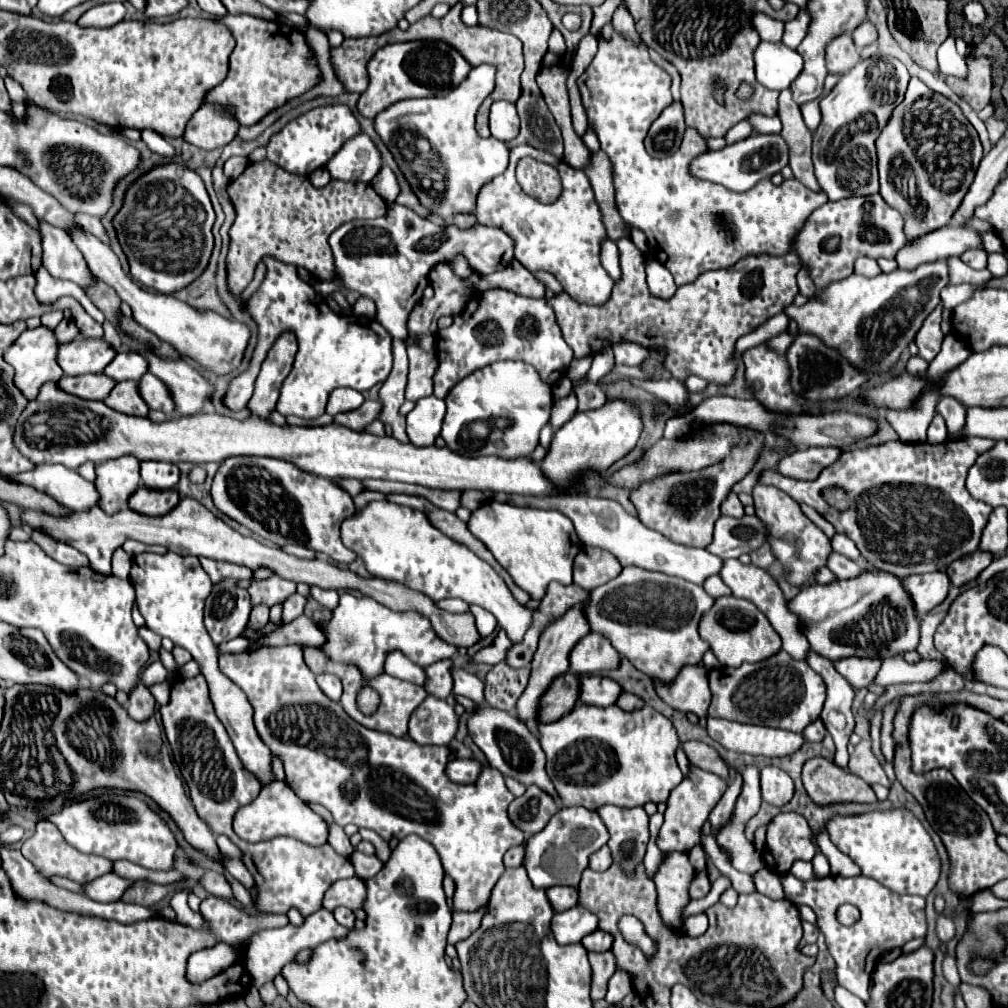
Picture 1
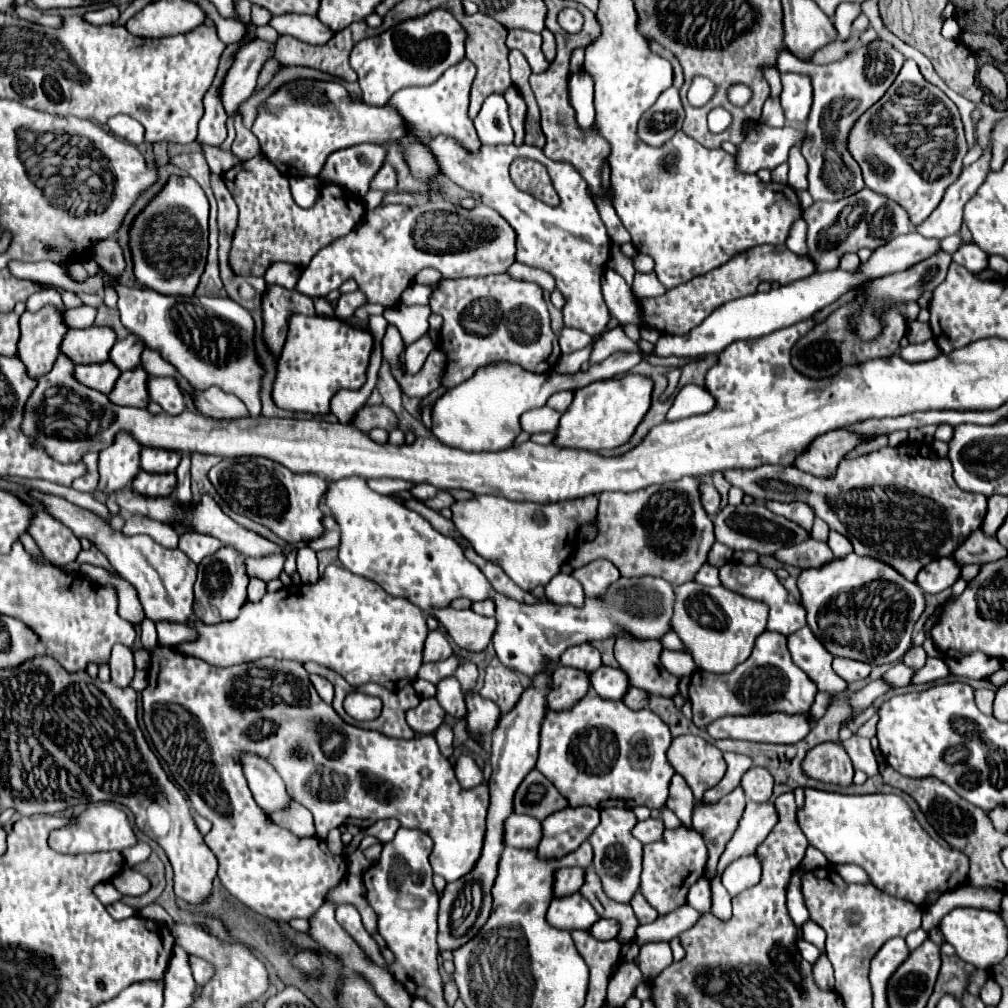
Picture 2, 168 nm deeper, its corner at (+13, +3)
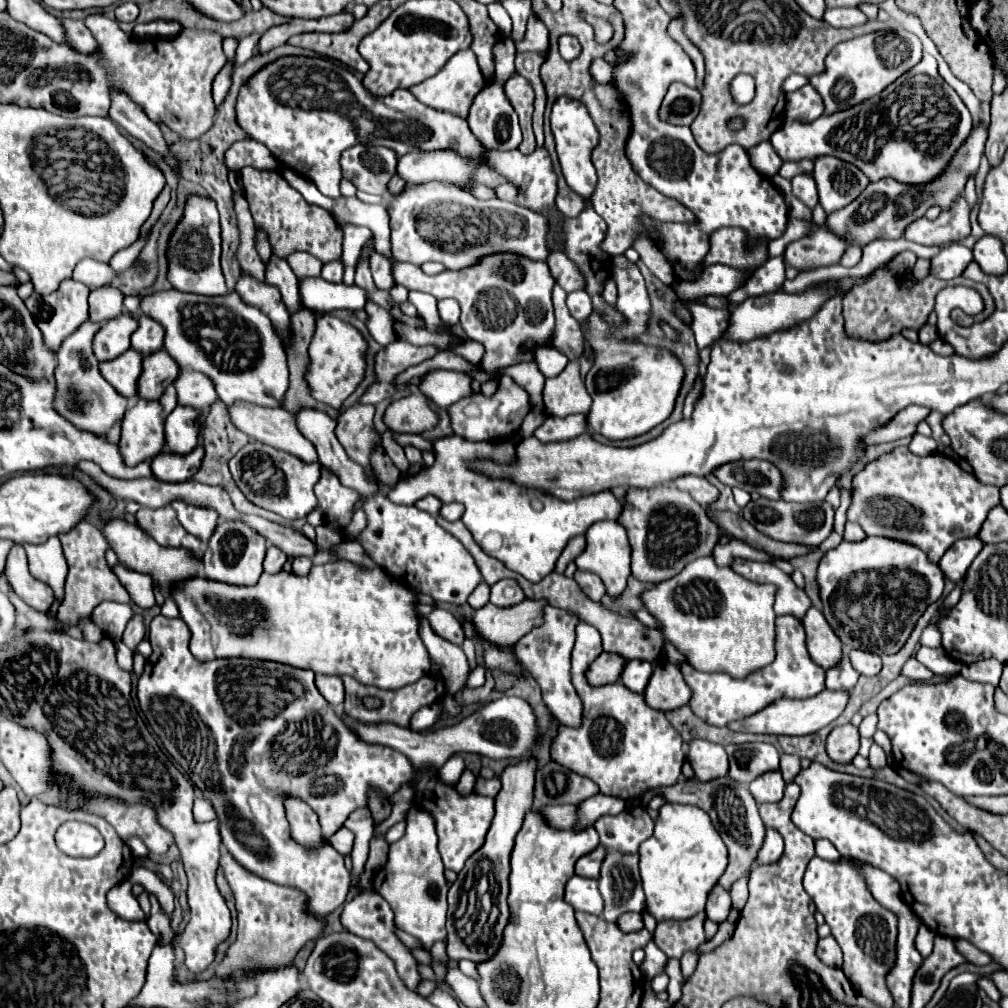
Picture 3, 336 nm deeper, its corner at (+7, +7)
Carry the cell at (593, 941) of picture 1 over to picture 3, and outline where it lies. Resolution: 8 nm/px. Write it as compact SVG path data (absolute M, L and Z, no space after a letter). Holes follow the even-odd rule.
M634 912L624 914L624 916L618 918L616 926L618 926L622 932L636 932L636 930L640 930L640 928L644 926L644 924L642 924L642 914L634 914Z

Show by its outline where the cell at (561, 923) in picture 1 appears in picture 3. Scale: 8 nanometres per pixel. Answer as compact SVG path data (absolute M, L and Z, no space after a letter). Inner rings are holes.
M572 876L566 884L564 902L570 904L576 912L588 912L600 916L604 910L604 900L598 892L598 882L582 876Z

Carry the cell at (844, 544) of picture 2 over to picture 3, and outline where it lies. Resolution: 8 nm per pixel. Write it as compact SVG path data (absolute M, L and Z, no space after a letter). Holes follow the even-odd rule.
M846 522L846 526L844 526L844 538L850 540L850 542L858 542L858 540L864 540L866 534L862 532L862 528L858 524Z

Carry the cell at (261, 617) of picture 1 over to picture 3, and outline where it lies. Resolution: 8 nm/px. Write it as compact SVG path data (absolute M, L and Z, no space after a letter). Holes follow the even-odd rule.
M270 546L268 552L266 552L266 558L264 558L264 572L268 572L268 574L280 572L286 560L288 560L288 558L286 558L278 548L272 548L272 546Z

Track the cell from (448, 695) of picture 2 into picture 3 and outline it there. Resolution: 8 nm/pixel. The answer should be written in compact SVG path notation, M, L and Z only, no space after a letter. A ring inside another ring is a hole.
M424 620L424 628L420 628L420 634L424 636L424 644L430 652L432 662L440 666L446 692L452 696L460 694L466 688L466 680L470 674L470 666L462 648L448 644L440 636L436 636L426 620Z

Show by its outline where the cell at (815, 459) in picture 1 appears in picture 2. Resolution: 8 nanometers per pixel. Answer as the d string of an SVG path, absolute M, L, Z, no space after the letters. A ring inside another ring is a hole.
M834 430L834 432L826 432L822 436L818 436L810 448L798 456L796 460L796 468L814 474L814 476L822 476L822 478L830 478L834 476L840 460L854 450L856 446L874 440L876 436L868 436L868 434L856 434L850 430Z

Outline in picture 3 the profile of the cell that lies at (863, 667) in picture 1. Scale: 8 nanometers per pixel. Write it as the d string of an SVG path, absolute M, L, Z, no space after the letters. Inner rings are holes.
M850 650L850 664L854 666L854 670L862 676L876 676L882 668L882 660L876 654L870 652L860 652L860 650Z

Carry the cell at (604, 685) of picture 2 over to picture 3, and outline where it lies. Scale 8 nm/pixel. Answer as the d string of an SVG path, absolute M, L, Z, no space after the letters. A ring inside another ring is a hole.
M626 660L624 670L620 674L620 682L632 692L644 692L650 676L652 676L652 662L646 660Z

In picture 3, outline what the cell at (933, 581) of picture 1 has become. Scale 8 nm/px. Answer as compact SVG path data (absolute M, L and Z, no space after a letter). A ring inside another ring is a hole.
M976 536L954 542L938 562L944 578L958 584L966 574L966 570L970 568L972 560L978 556L980 548L984 548L984 544Z

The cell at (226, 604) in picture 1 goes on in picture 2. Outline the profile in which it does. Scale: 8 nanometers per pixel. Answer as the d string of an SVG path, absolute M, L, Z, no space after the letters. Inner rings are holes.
M222 546L214 556L206 556L202 564L198 564L198 580L194 584L194 616L206 624L218 624L224 620L234 620L238 616L240 606L246 602L246 556L234 552L234 548Z

